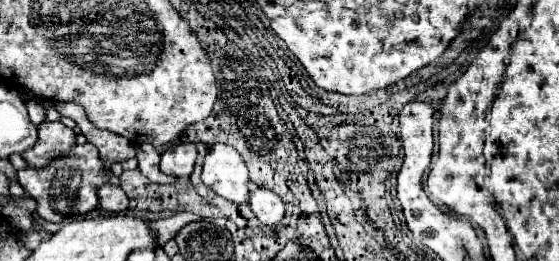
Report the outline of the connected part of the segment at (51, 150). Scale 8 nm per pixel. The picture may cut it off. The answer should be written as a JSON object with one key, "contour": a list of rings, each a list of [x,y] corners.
{"contour":[[[42,122],[38,126],[38,142],[22,154],[30,168],[42,168],[54,158],[66,154],[76,144],[74,130],[66,128],[62,122]]]}

